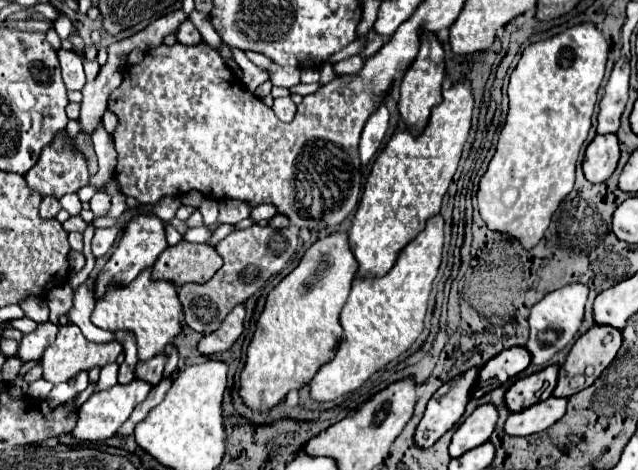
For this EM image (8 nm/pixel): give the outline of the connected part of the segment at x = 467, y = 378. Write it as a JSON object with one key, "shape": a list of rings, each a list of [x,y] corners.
{"shape":[[[471,367],[465,373],[447,381],[427,403],[425,415],[415,431],[417,447],[431,447],[443,433],[447,433],[465,413],[471,401],[471,389],[479,377],[479,367]]]}

